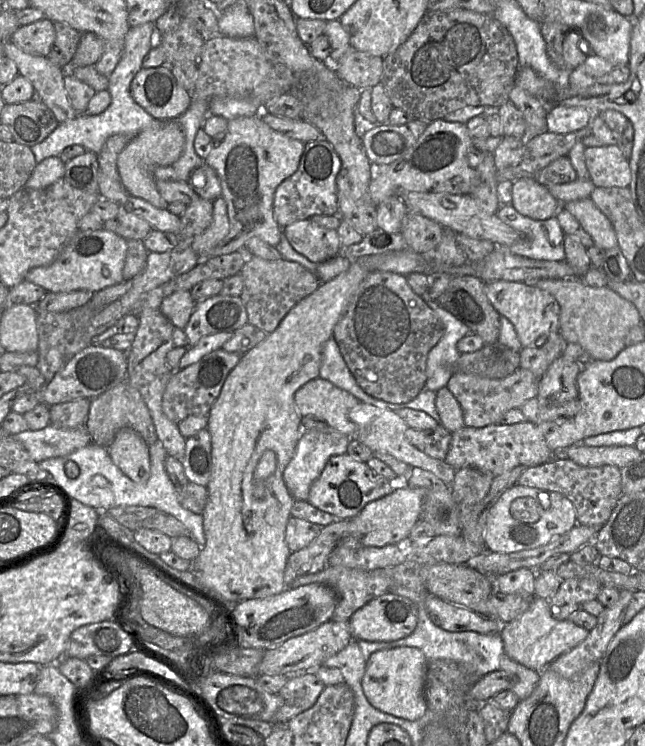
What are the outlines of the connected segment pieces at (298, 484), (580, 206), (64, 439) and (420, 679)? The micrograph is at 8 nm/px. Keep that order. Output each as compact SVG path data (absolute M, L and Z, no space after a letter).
M302 430L295 453L283 471L283 481L295 501L308 501L309 490L328 460L346 454L352 437L338 432Z
M590 198L561 203L591 236L594 246L609 250L618 246L617 237L610 220L597 208Z
M52 423L41 430L29 429L13 435L13 438L37 463L49 458L67 456L91 443L86 428L62 429Z
M397 647L379 650L366 661L361 686L368 702L376 709L395 717L414 721L421 718L427 709L424 683L428 660L417 648Z

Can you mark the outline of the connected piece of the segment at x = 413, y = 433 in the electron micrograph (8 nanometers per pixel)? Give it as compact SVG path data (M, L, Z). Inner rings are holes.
M440 423L433 429L417 430L409 427L405 432L410 444L424 454L442 461L449 450L451 435Z

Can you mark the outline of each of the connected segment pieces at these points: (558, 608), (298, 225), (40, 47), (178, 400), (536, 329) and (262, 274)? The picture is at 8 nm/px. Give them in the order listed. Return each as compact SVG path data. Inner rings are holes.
M572 578L564 580L557 593L549 600L552 616L558 620L566 620L580 609L585 602L597 600L602 585L595 579Z
M311 219L296 221L282 230L291 246L312 262L324 262L340 252L341 241L337 231L322 227Z
M46 17L29 25L18 27L11 41L23 51L48 56L56 38L54 22Z
M218 349L206 354L196 363L176 371L169 379L162 397L162 410L166 417L179 423L190 415L207 416L228 374L240 361L242 354Z
M523 282L486 283L485 293L492 306L514 326L523 348L541 346L550 334L559 332L560 306L548 292Z
M256 256L246 258L246 264L240 273L244 282L240 298L247 310L248 323L268 334L279 326L298 302L313 293L321 284L315 273L284 258L278 260L266 260Z

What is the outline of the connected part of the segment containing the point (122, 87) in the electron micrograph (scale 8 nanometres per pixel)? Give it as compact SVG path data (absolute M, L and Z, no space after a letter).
M147 22L131 27L125 38L124 52L108 78L107 91L111 95L111 104L102 113L96 115L79 114L72 120L59 123L58 127L41 143L31 148L37 163L45 158L59 156L61 152L71 145L82 145L86 150L98 154L106 140L116 134L125 135L130 140L147 128L161 127L165 121L156 120L146 112L131 95L131 82L138 71L143 68L143 59L154 44L155 26Z

